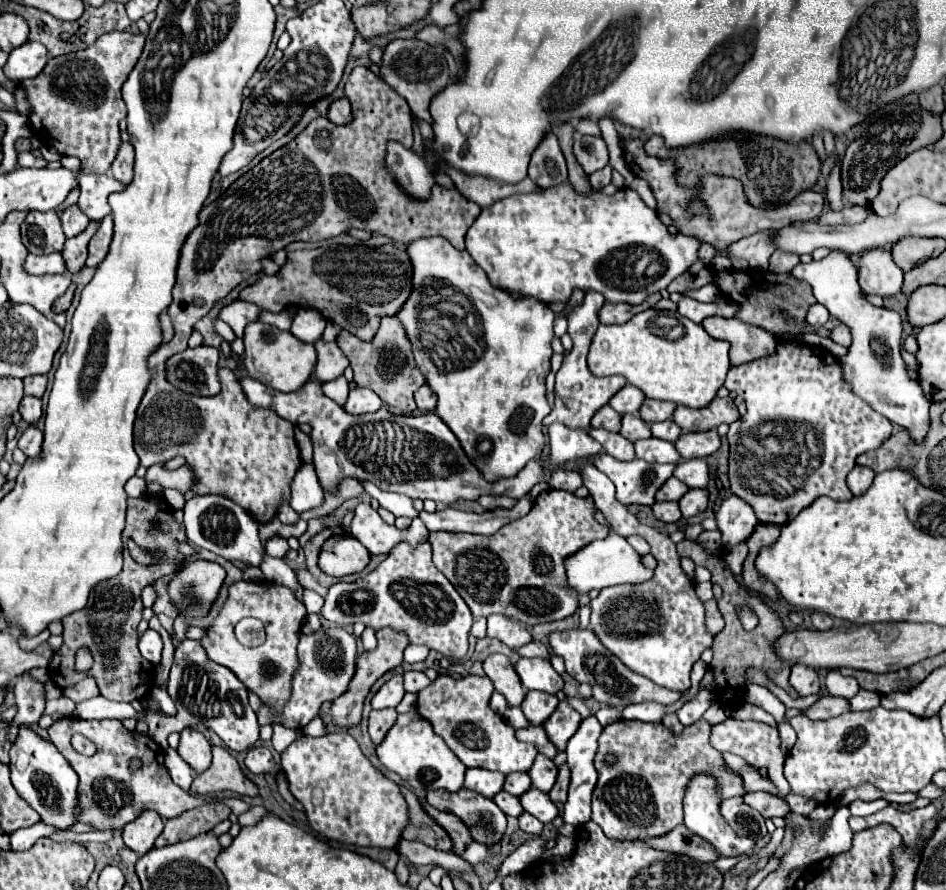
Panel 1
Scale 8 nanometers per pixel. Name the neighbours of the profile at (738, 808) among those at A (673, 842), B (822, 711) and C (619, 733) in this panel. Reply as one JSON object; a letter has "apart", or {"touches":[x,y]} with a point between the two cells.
{"A":"apart","B":"apart","C":{"touches":[731,797]}}

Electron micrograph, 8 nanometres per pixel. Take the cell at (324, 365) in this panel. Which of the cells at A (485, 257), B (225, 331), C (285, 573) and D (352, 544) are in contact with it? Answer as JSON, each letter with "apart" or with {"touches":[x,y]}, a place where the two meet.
{"A":"apart","B":"apart","C":"apart","D":"apart"}

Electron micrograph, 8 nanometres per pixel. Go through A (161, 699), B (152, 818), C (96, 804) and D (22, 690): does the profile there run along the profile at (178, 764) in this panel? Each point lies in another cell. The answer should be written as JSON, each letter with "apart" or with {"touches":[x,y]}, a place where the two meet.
{"A":"apart","B":"apart","C":{"touches":[169,774]},"D":"apart"}

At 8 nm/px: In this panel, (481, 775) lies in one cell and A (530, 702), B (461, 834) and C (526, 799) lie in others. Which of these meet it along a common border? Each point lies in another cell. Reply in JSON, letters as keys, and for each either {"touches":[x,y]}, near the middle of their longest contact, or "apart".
{"A":"apart","B":"apart","C":"apart"}

